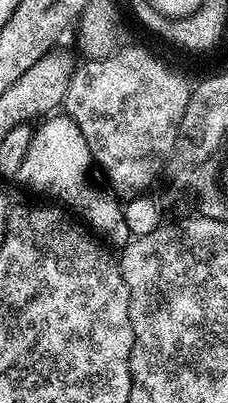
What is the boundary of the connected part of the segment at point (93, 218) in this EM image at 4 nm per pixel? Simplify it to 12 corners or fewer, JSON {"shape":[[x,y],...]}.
{"shape":[[65,114],[33,129],[16,179],[99,237],[129,244],[123,205]]}

